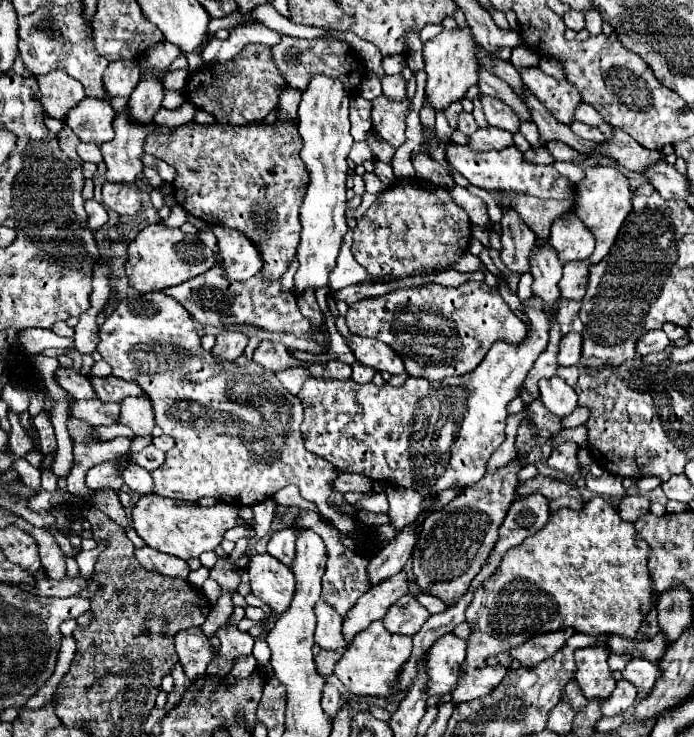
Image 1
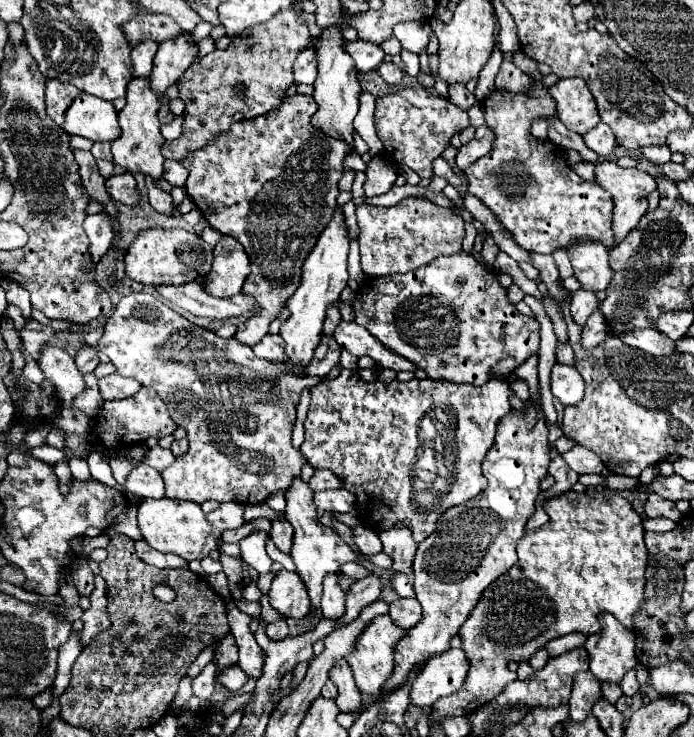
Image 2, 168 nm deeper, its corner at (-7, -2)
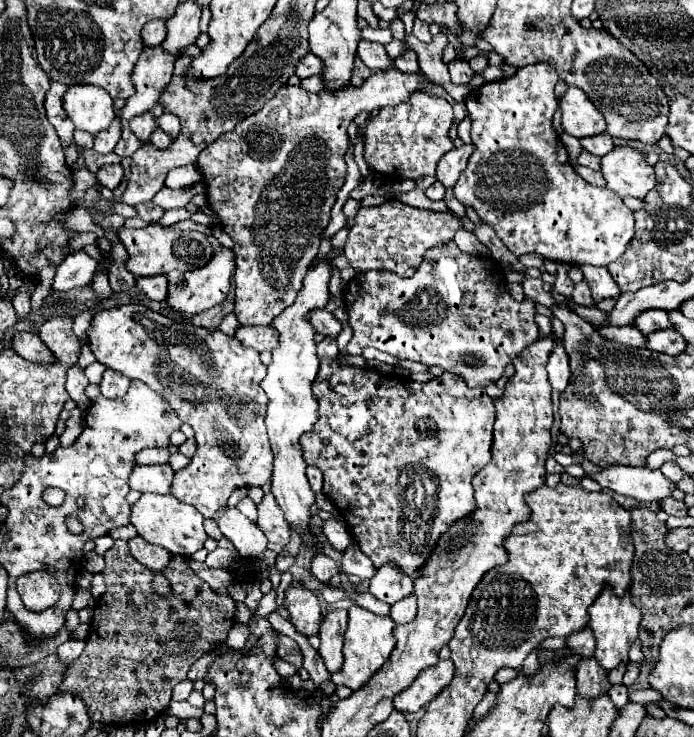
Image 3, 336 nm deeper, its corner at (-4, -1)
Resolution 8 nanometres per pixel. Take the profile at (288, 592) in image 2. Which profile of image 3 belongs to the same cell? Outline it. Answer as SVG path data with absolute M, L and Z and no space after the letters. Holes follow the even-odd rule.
M290 585L286 589L286 597L284 597L284 607L288 609L290 613L290 621L294 623L294 627L310 637L310 635L318 635L318 629L320 629L320 603L318 603L318 597L304 589L304 587L294 587Z

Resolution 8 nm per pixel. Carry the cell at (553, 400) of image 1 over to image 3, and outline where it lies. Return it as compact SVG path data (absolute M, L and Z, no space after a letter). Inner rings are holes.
M558 341L556 347L550 353L548 359L548 377L550 377L550 385L558 391L564 393L564 389L570 383L570 367L568 367L568 355L562 347L562 343Z

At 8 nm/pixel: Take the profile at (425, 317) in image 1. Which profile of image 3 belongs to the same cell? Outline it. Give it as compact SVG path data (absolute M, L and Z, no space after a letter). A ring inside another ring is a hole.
M454 241L446 243L446 245L440 245L440 247L432 247L426 255L424 255L424 261L420 263L418 271L404 279L404 277L398 277L390 271L366 271L366 273L358 273L354 279L348 281L346 285L346 291L344 291L344 307L348 311L348 323L354 331L354 337L352 341L348 343L348 353L350 355L362 355L362 349L364 347L374 347L374 349L380 349L380 351L386 351L398 359L410 359L410 361L418 361L418 363L424 363L428 367L436 365L440 367L442 371L448 371L448 373L454 373L454 375L460 375L468 387L490 387L490 385L496 385L496 381L504 375L504 369L508 365L512 365L512 361L528 347L532 345L538 337L540 337L540 329L534 321L534 315L536 315L536 309L534 309L534 303L532 299L524 299L524 301L514 301L506 289L506 281L504 281L504 269L500 267L498 261L490 259L490 257L476 257L476 255L468 255L468 253L462 253L458 249L458 245ZM466 357L472 357L474 363L468 363Z

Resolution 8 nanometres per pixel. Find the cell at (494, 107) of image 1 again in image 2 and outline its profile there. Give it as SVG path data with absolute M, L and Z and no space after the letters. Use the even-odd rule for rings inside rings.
M531 80L533 92L499 92L495 90L489 98L481 102L485 123L493 130L495 142L489 158L481 158L465 170L469 180L469 194L477 196L503 224L507 232L511 232L513 240L527 252L537 254L553 254L559 248L567 248L571 244L581 242L601 242L605 248L615 248L617 240L613 234L613 198L607 190L603 190L595 182L587 182L579 178L571 166L567 164L565 148L561 148L561 164L559 164L559 146L551 140L537 140L531 134L531 122L545 116L555 116L555 100L549 94L547 86L541 80Z

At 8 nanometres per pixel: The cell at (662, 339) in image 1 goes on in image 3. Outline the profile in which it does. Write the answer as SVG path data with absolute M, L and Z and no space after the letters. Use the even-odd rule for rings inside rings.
M602 327L600 335L628 347L646 347L646 335L638 327Z

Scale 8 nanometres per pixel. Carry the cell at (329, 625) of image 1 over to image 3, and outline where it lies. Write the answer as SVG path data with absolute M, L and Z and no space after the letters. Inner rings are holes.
M318 555L318 557L312 559L312 573L318 577L318 581L328 585L330 579L338 573L338 567L336 567L336 563L330 557Z

